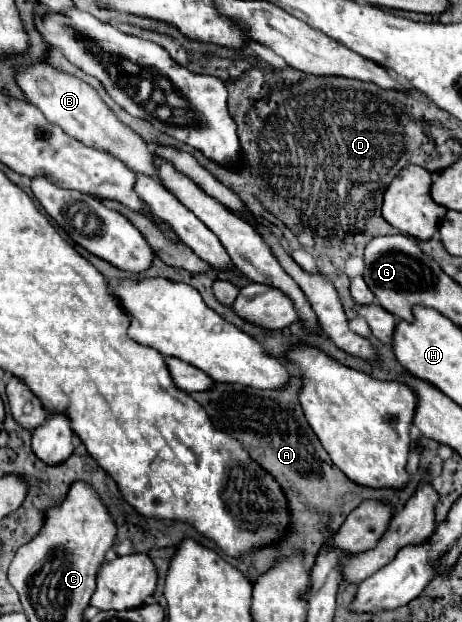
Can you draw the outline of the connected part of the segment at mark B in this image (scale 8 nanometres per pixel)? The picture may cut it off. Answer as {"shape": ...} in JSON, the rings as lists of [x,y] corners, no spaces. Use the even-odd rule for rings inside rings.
{"shape":[[[42,63],[42,65],[32,65],[32,67],[24,69],[22,73],[18,73],[18,85],[24,91],[26,99],[32,105],[36,105],[50,123],[62,127],[64,133],[68,133],[74,139],[80,139],[84,145],[110,153],[112,157],[116,157],[124,165],[128,165],[134,173],[142,173],[142,175],[152,177],[154,181],[162,183],[162,179],[158,177],[158,171],[154,167],[154,155],[148,149],[148,143],[140,135],[136,135],[130,127],[126,127],[106,107],[106,103],[98,97],[98,93],[88,83],[54,69],[50,63]]]}

